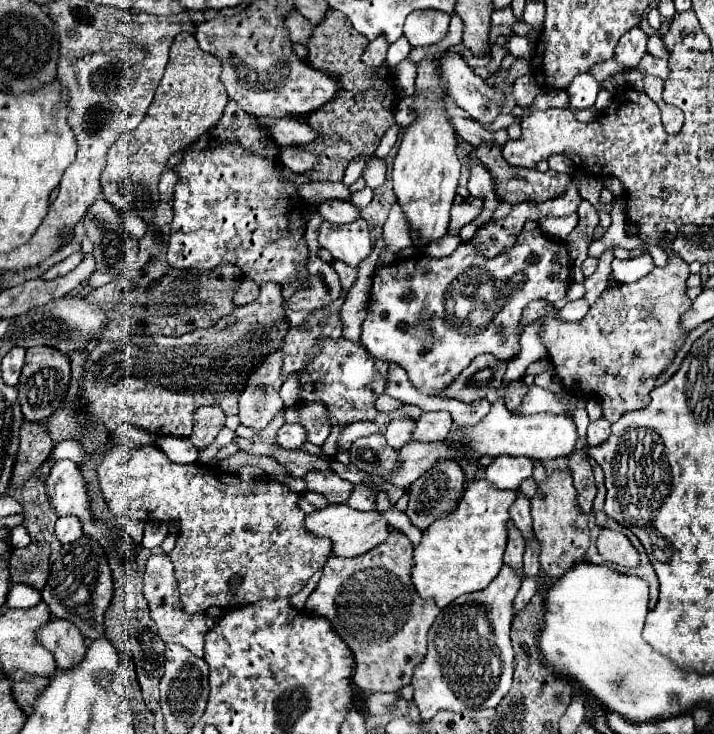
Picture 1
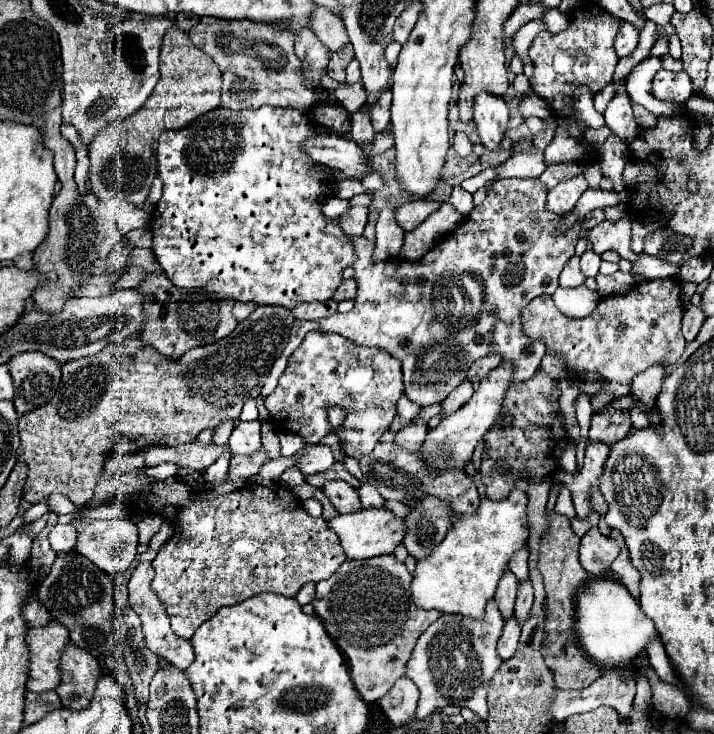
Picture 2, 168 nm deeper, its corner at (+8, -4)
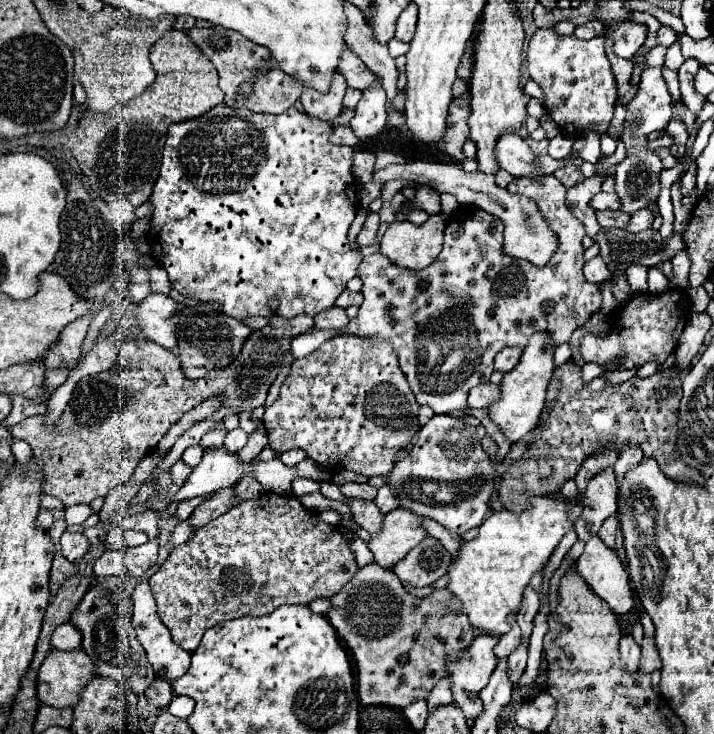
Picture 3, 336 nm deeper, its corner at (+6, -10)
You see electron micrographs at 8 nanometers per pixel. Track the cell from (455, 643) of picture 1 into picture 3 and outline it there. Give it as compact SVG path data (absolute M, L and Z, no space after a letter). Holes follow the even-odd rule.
M477 635L473 647L465 651L463 659L457 663L449 663L449 679L453 681L453 697L455 703L463 709L467 717L477 717L483 711L483 703L479 699L481 689L487 687L491 673L495 671L497 659L493 647L497 645L497 637L493 635Z

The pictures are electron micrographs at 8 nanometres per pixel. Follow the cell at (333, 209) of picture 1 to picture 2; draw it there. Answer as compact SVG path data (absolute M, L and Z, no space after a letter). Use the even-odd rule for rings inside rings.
M349 207L343 215L337 217L337 221L345 235L361 235L367 223L367 207Z

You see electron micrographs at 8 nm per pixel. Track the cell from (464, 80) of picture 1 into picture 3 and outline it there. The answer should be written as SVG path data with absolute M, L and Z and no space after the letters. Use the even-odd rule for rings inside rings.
M503 135L497 141L495 155L499 161L499 167L509 171L513 177L525 177L525 179L541 179L543 173L535 169L537 157L529 149L527 141L519 135Z

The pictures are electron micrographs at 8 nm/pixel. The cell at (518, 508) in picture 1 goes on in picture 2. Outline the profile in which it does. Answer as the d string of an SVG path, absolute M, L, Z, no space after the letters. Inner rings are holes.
M521 547L509 561L509 569L517 575L519 581L527 579L527 559L529 559L529 553L527 553L527 549Z

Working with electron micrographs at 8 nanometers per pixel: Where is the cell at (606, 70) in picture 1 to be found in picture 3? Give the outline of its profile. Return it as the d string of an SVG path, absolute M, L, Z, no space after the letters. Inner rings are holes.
M661 27L661 29L659 29L659 33L657 33L657 43L669 47L669 45L673 45L675 41L677 41L677 33L675 33L671 27Z

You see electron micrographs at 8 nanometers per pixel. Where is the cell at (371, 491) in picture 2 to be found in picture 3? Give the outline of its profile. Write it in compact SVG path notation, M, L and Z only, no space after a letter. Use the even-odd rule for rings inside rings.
M387 485L379 489L375 503L377 503L377 507L379 507L383 513L389 513L389 511L393 511L393 509L399 507L399 499L397 499L397 495L395 495L393 489L387 487Z

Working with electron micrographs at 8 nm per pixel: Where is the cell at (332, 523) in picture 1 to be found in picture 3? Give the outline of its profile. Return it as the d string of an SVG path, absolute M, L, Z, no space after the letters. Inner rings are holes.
M399 507L385 515L383 529L377 535L371 535L367 545L381 567L391 567L425 537L429 537L429 533L423 527L423 517Z

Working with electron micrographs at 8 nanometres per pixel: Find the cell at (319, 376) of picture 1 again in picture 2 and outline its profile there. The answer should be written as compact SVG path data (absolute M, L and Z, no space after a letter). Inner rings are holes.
M311 331L305 335L303 343L293 351L287 361L287 369L279 377L277 389L265 397L265 407L271 413L271 423L277 431L293 431L301 435L307 443L321 443L321 439L329 433L337 433L337 437L345 445L345 455L361 457L363 453L371 453L371 449L379 443L383 431L389 429L389 423L395 419L395 401L403 395L403 381L399 361L389 353L383 353L375 347L359 347L345 337L335 333L319 333ZM329 407L341 407L347 415L339 427L329 423Z

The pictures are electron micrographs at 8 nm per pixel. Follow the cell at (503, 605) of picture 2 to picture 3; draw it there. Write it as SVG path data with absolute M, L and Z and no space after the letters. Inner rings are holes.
M515 615L509 617L509 623L511 623L511 631L505 633L505 635L501 635L499 643L495 645L495 657L497 657L497 661L507 659L519 647L519 641L521 641L521 629L517 627Z

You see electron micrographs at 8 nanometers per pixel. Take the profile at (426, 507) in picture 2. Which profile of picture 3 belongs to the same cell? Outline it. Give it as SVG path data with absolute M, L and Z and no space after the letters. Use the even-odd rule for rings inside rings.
M427 537L413 551L409 551L405 559L395 563L391 571L399 577L403 585L427 587L447 573L449 563L451 555L443 549L441 541Z

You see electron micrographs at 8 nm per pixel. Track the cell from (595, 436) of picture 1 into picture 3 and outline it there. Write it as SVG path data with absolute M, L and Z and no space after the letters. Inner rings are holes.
M603 471L601 475L597 475L597 479L589 481L585 499L575 499L575 503L581 503L585 507L581 519L577 519L575 523L575 531L581 541L589 541L593 535L597 535L603 521L617 513L617 491L619 487L615 473Z

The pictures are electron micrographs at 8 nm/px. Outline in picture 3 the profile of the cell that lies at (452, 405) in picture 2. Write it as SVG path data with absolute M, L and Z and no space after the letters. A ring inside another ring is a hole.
M483 383L483 385L477 385L471 389L469 393L469 407L477 407L477 409L485 409L489 407L491 403L499 401L499 385L493 385L493 383Z

